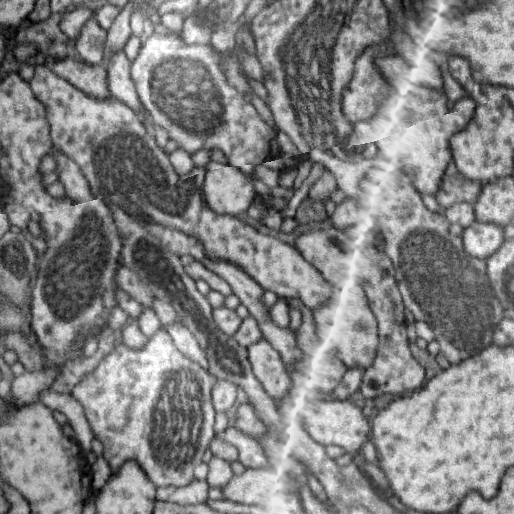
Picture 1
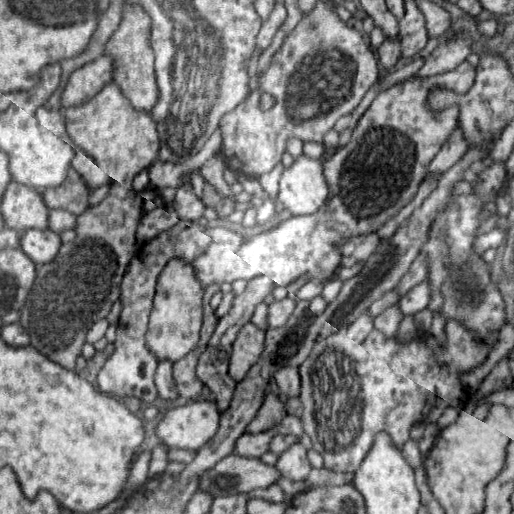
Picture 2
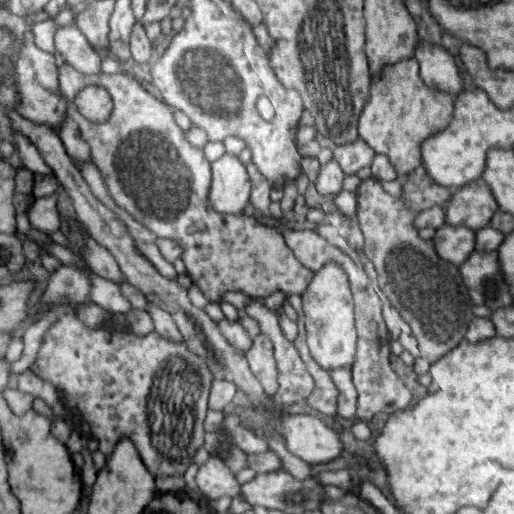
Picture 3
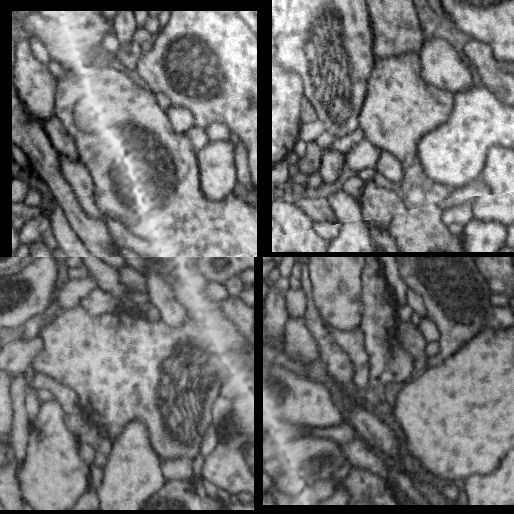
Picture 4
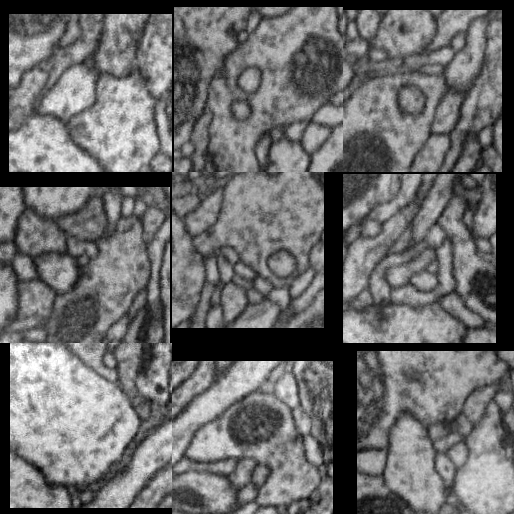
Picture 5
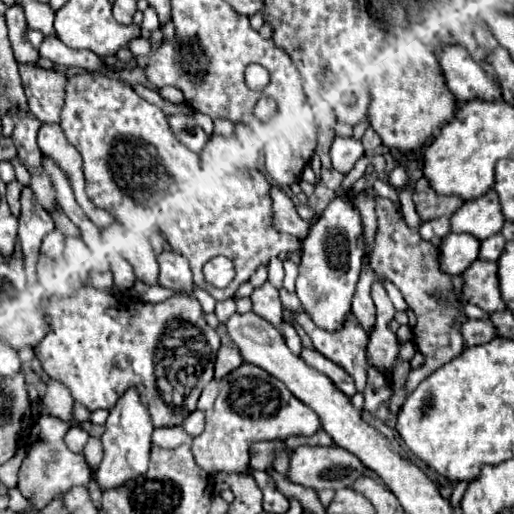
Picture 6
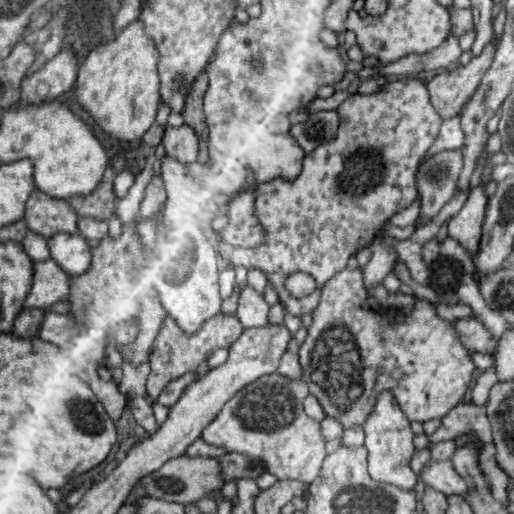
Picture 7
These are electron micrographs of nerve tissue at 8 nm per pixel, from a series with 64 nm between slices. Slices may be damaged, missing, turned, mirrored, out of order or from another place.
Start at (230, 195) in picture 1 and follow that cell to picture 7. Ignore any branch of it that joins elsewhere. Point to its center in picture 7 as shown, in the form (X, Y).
(269, 156)

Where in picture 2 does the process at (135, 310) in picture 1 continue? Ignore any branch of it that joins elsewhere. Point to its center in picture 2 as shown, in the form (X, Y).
(412, 304)

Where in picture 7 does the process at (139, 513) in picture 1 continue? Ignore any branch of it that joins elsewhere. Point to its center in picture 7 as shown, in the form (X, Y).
(388, 437)

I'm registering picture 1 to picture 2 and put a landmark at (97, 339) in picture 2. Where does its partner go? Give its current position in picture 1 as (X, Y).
(422, 335)

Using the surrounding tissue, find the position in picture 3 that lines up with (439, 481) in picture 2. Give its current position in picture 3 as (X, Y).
(69, 499)

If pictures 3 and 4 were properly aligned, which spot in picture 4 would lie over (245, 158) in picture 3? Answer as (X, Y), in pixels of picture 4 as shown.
(231, 150)

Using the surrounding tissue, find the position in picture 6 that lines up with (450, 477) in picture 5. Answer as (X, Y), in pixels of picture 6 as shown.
(85, 465)

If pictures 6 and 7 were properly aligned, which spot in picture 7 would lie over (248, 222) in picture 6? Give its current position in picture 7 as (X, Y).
(269, 235)

